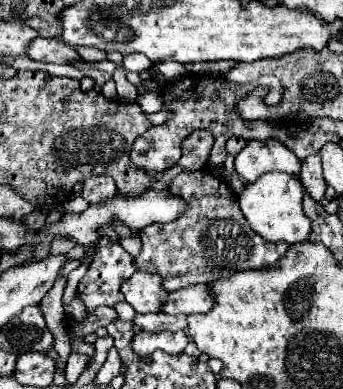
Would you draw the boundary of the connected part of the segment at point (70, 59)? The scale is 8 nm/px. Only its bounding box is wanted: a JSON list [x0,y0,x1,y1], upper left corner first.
[29,38,83,64]

